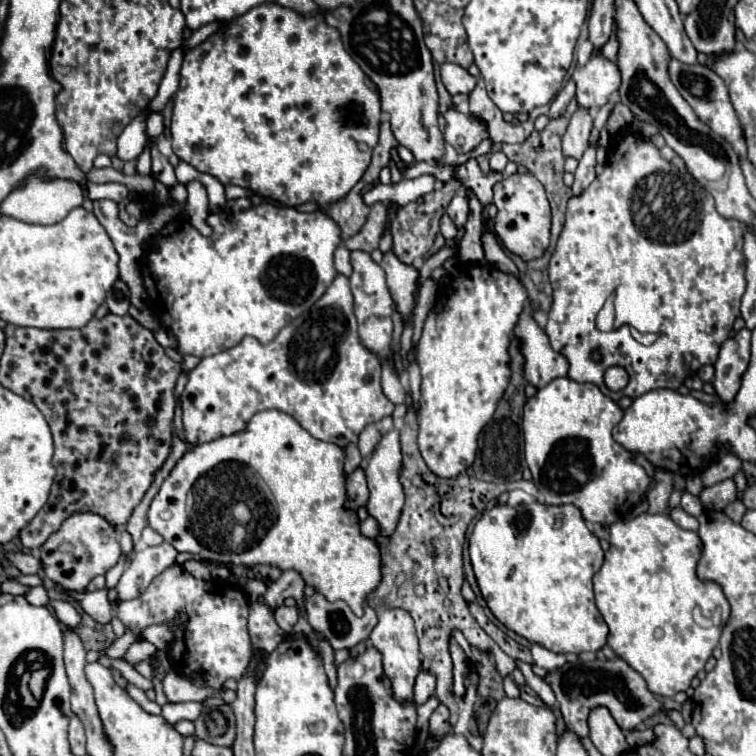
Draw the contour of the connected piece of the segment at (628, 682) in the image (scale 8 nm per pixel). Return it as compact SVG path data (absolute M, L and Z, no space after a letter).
M622 658L616 662L610 660L590 660L580 662L572 660L564 668L550 672L546 676L546 682L556 694L556 700L560 704L560 712L564 712L564 722L570 732L584 738L588 734L588 714L596 706L610 708L614 720L622 730L632 730L646 718L650 718L662 704L656 700L656 696L646 688L646 682L638 672L634 672Z

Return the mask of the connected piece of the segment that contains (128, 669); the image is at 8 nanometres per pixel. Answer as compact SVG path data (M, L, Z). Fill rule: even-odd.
M100 658L100 662L104 664L104 666L112 666L112 668L116 668L130 684L134 684L134 686L138 686L138 688L142 688L142 690L148 690L148 684L150 684L150 688L152 688L152 682L150 680L146 680L146 678L142 678L142 674L138 674L138 670L134 668L134 666L130 666L130 664L126 664L124 660L112 660L112 658Z

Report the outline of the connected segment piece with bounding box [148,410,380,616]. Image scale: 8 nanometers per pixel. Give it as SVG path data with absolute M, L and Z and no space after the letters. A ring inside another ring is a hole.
M264 410L264 412L258 412L250 422L248 422L248 428L244 432L238 432L238 434L232 434L232 436L224 436L224 438L218 438L218 440L212 440L212 442L206 442L206 444L200 444L196 446L194 450L186 452L182 456L182 460L174 466L174 470L170 472L170 476L164 480L164 484L160 486L158 494L154 496L152 504L150 504L150 510L148 510L148 526L152 530L156 530L164 542L172 544L178 552L190 552L194 556L202 556L202 558L208 558L208 560L216 560L216 562L224 562L224 564L248 564L248 566L258 566L258 564L270 564L270 566L278 566L280 570L296 570L302 574L302 578L306 580L306 584L314 586L316 592L324 594L328 602L336 602L336 600L344 600L356 616L362 616L362 606L366 604L366 596L376 588L378 580L380 580L380 554L378 554L378 548L372 540L364 538L360 534L360 524L358 524L358 518L356 518L356 512L350 512L344 508L344 496L346 496L346 476L344 476L344 470L342 470L342 464L344 464L344 450L336 444L328 444L328 442L322 442L322 440L316 440L312 438L292 416L284 414L284 412L278 412L278 410ZM196 488L196 492L192 494L194 498L198 498L198 518L192 520L190 514L188 514L188 508L186 508L186 498L188 498L188 492L192 492ZM236 500L244 500L248 504L248 508L254 512L254 516L258 516L258 538L244 538L242 544L236 544L234 542L234 526L236 526L236 520L232 516L232 504ZM276 550L276 556L268 556L270 552Z

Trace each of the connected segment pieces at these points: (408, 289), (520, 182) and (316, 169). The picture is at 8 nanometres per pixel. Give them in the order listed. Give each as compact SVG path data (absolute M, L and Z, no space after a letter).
M392 252L384 254L380 266L382 266L384 272L386 272L388 288L390 288L392 300L394 300L396 306L398 306L398 312L400 312L404 318L408 318L408 316L412 314L414 304L416 304L416 300L414 300L416 278L418 278L416 268L402 264Z
M512 174L494 184L494 200L498 208L494 228L506 248L518 254L522 260L532 260L544 254L550 242L550 206L542 184L532 174Z
M266 2L248 10L246 14L218 28L218 32L206 38L202 44L186 52L184 64L180 70L180 88L174 94L174 110L172 110L172 122L170 122L174 154L180 160L194 166L198 172L210 174L222 184L234 184L234 186L252 190L262 200L274 200L274 202L280 202L282 206L294 206L294 208L306 202L316 202L320 210L326 210L330 204L344 200L348 192L362 180L366 168L370 166L372 150L378 144L378 128L380 128L378 90L374 88L374 82L352 60L352 56L344 50L338 30L330 28L324 22L324 12L318 10L312 16L304 16L292 8L280 6L278 2Z

